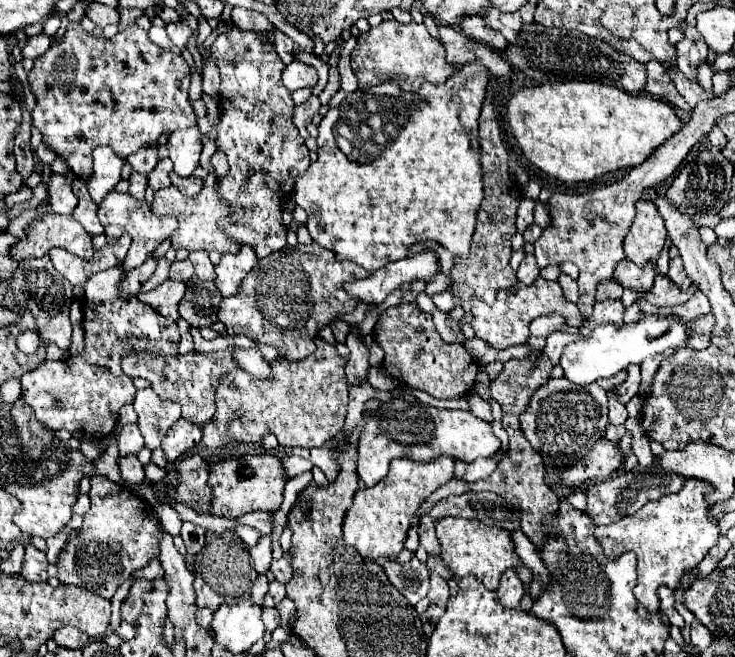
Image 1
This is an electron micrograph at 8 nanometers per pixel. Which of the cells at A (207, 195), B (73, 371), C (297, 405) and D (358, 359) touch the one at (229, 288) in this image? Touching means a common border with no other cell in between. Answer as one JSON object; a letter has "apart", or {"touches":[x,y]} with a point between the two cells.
{"A":{"touches":[233,252]},"B":"apart","C":"apart","D":"apart"}

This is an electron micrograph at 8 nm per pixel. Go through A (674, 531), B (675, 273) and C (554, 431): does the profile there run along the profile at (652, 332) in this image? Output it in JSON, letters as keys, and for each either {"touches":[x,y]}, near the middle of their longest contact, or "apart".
{"A":"apart","B":"apart","C":{"touches":[576,384]}}

